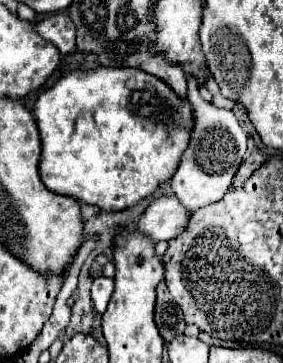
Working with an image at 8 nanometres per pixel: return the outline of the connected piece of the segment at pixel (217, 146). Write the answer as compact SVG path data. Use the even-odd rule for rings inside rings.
M187 75L187 99L195 107L195 129L191 135L191 145L187 147L183 161L179 163L179 169L171 179L171 187L179 203L189 213L193 213L205 205L219 201L227 193L227 189L231 187L233 175L237 173L239 165L245 159L247 135L231 111L217 109L213 103L207 103L201 99L197 91L197 79L193 75ZM201 163L207 163L207 171L203 169Z

